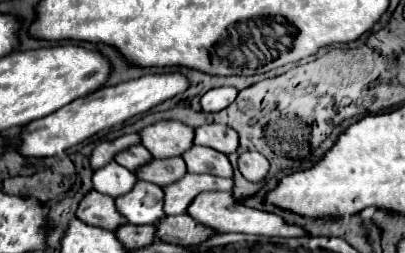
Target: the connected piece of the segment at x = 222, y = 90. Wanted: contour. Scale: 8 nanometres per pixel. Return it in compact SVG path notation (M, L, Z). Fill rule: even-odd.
M219 87L219 89L211 89L201 97L201 109L205 113L215 113L225 109L235 97L237 97L237 89L235 87Z

